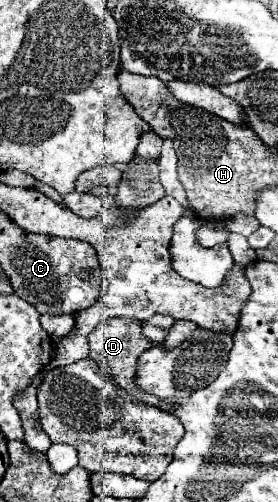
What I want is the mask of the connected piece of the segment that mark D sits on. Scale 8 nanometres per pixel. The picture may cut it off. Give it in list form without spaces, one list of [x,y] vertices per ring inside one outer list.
[[[106,318],[104,322],[100,322],[94,332],[88,336],[90,342],[90,358],[96,360],[96,364],[100,366],[100,370],[104,374],[110,374],[114,378],[114,384],[120,386],[122,390],[130,392],[136,400],[148,404],[148,406],[156,406],[158,398],[138,390],[134,378],[136,378],[136,360],[140,356],[140,352],[148,350],[152,344],[150,340],[142,334],[142,324],[140,320],[132,320],[132,318]]]

